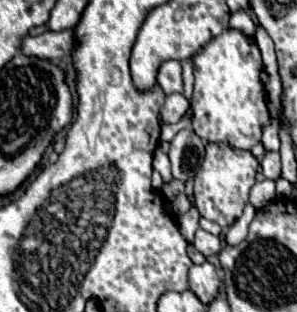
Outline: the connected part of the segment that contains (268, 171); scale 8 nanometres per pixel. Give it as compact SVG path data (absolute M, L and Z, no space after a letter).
M267 151L261 159L261 169L267 179L279 179L281 173L281 157L278 151Z

